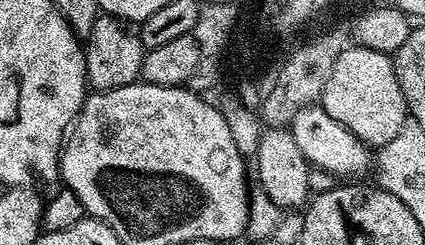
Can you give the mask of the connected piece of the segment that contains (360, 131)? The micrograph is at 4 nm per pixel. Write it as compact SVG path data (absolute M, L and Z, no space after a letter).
M366 45L348 46L333 65L321 100L321 106L333 121L345 125L368 148L384 147L397 133L408 126L407 102L401 93L401 85L395 76L392 56Z

